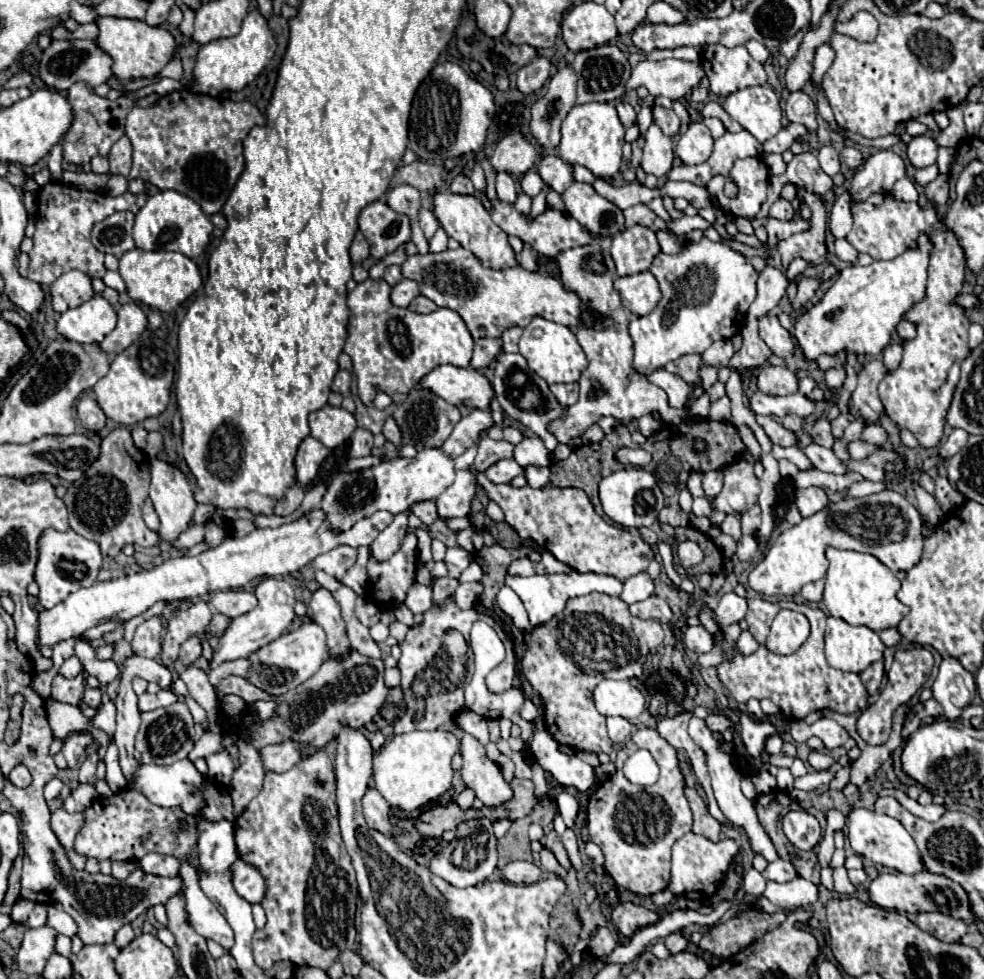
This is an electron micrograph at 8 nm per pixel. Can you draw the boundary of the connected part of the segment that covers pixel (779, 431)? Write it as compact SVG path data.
M758 415L756 419L758 419L758 423L764 427L764 431L770 435L770 439L772 439L776 445L782 445L782 447L796 445L796 435L792 435L792 431L784 429L784 427L782 427L778 421L774 421L772 417Z

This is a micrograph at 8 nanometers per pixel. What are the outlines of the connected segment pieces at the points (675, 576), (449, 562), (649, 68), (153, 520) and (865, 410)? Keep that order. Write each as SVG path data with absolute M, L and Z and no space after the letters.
M661 542L657 544L657 549L662 559L662 565L666 574L672 580L672 582L679 587L682 579L677 571L674 569L672 548L666 543Z
M452 547L452 549L446 551L446 559L444 561L446 561L446 567L448 567L448 575L458 579L460 573L470 565L472 555L462 547Z
M664 59L664 61L642 61L632 71L626 89L638 89L644 85L652 97L664 95L672 101L682 99L704 79L704 69L696 61Z
M146 499L146 501L144 501L142 513L144 513L144 523L146 523L152 531L158 531L158 529L160 529L160 519L158 519L158 515L156 515L156 511L154 511L154 507L152 507L152 501L150 501L150 499Z
M880 361L864 363L864 367L858 371L858 385L856 393L852 395L852 405L858 411L858 417L866 423L878 423L886 411L878 397L878 383L886 375L886 367Z

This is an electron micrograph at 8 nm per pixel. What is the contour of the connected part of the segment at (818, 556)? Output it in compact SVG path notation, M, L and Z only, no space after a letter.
M884 489L862 499L844 497L828 503L822 511L802 519L798 525L784 529L764 559L752 569L748 581L762 595L796 595L806 583L814 583L826 575L828 559L824 553L828 547L870 553L894 573L908 571L920 561L922 541L920 513L902 493Z

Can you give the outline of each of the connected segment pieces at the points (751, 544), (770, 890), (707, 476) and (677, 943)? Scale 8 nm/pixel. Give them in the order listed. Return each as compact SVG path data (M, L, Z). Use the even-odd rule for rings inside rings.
M742 535L740 541L738 541L738 551L736 551L736 557L740 561L752 561L754 553L758 551L758 541L754 535Z
M796 877L788 883L770 881L766 885L764 897L768 897L776 907L790 911L790 909L814 905L818 901L818 885L802 877Z
M708 471L708 473L704 473L702 485L704 485L704 491L706 491L706 495L710 499L714 495L718 495L720 489L722 489L722 471Z
M670 933L666 939L664 939L664 943L666 943L666 947L668 947L668 951L672 953L672 955L676 955L676 953L680 953L680 951L684 951L686 949L686 939L684 939L684 935L680 935L680 933Z

